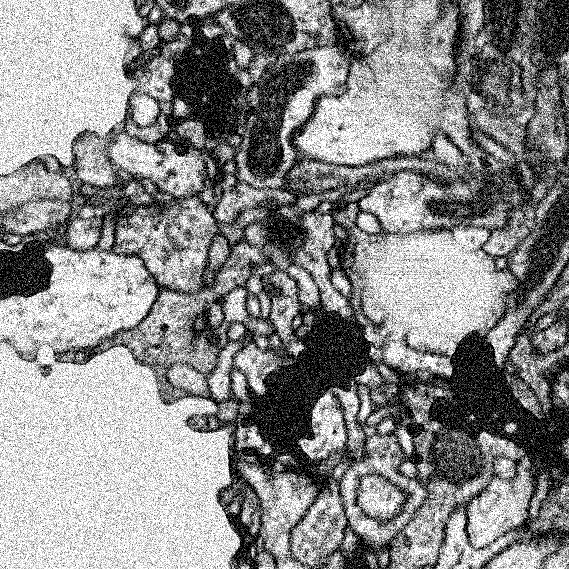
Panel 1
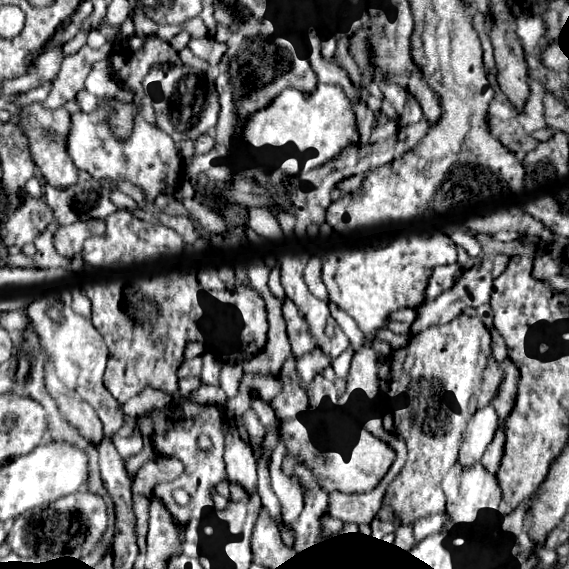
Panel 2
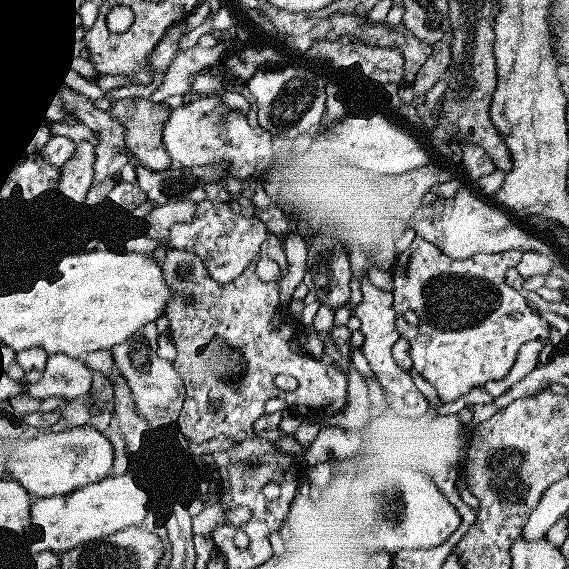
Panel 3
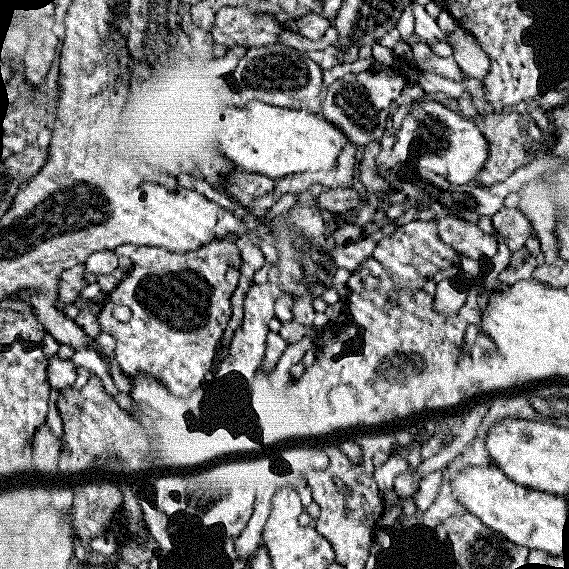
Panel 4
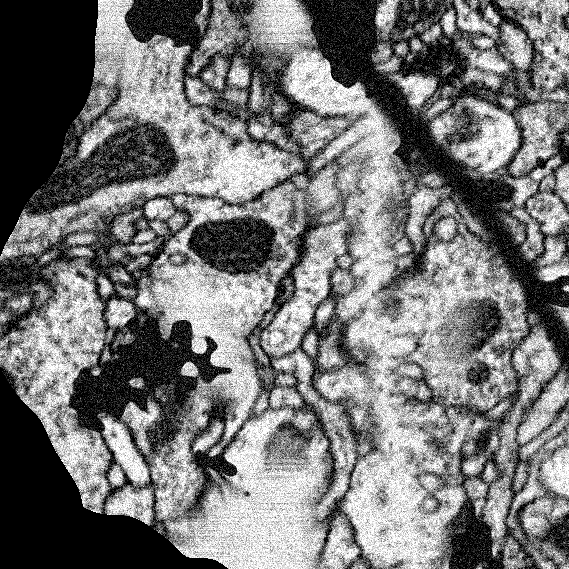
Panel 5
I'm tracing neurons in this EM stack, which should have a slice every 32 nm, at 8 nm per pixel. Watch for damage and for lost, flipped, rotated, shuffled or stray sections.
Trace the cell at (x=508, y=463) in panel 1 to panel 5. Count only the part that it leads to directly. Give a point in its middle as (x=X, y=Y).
(x=118, y=441)

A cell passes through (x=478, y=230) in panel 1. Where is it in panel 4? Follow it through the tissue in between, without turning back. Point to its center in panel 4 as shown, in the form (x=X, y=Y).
(x=103, y=262)

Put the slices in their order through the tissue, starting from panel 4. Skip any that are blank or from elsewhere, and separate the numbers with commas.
4, 5, 3, 2, 1

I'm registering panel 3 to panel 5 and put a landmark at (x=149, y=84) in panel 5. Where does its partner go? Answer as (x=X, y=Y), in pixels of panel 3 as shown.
(x=540, y=177)

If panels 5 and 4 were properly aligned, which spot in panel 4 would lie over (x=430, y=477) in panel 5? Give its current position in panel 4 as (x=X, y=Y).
(x=346, y=483)

